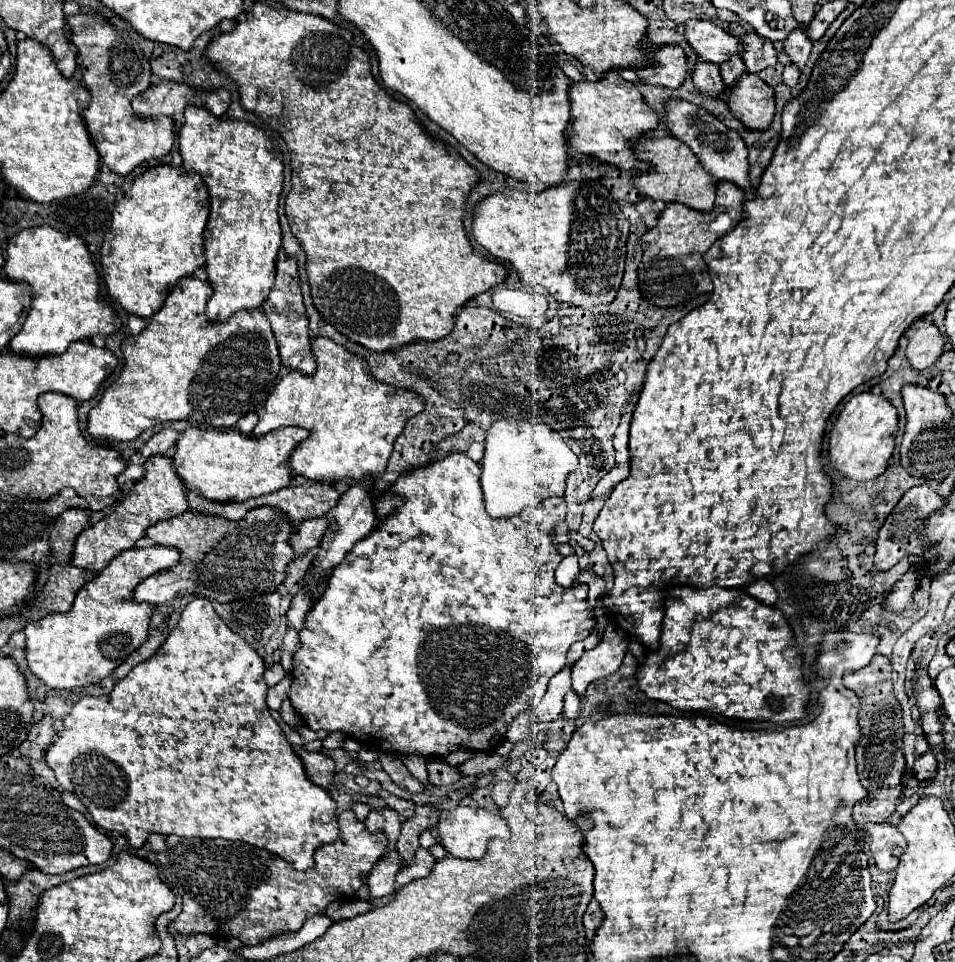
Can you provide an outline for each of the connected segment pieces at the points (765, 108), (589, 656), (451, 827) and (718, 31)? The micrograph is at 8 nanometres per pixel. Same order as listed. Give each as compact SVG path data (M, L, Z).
M743 73L733 87L725 87L723 91L725 103L731 113L749 129L767 129L773 113L775 99L773 87L769 87L759 75Z
M611 623L605 625L599 645L587 651L572 668L573 691L583 699L590 682L615 673L627 653L627 645L627 635L619 631L619 627Z
M455 807L455 809L439 809L439 825L437 825L441 845L453 855L461 859L481 859L487 851L487 843L491 839L509 839L507 821L493 811L481 807Z
M689 19L679 27L679 31L701 61L723 63L731 57L731 53L741 53L739 39L729 35L723 27L713 21Z

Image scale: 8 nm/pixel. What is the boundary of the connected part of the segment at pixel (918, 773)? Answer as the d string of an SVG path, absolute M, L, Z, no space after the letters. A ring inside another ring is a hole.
M929 751L925 755L921 755L915 765L913 765L913 773L917 779L931 779L937 775L937 759L935 755Z

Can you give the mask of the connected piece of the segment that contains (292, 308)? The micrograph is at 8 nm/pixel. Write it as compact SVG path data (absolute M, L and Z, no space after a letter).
M283 259L277 261L277 275L275 275L275 285L269 293L269 299L263 303L263 313L267 315L273 335L279 345L279 355L281 355L281 365L293 371L301 371L305 375L315 373L315 359L309 347L309 329L307 329L307 315L305 315L305 305L299 289L299 273L297 273L297 263L293 259Z

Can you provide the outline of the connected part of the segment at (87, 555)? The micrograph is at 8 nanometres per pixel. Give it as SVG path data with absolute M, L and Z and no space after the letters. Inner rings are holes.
M153 455L151 459L145 461L145 475L135 483L133 491L119 501L117 509L109 517L103 517L99 523L89 525L87 529L79 533L75 547L73 547L71 565L97 573L105 565L109 565L109 561L119 551L131 549L137 539L145 537L145 529L149 525L155 525L169 517L177 517L185 511L187 511L185 487L179 475L175 473L171 459L167 459L165 455Z

